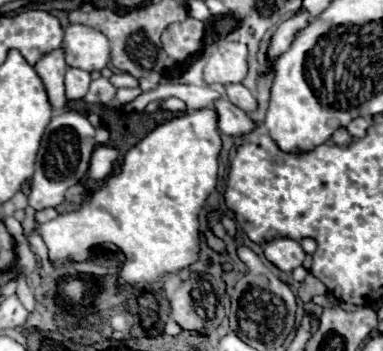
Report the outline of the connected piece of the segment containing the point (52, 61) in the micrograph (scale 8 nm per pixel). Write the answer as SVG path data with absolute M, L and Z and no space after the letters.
M54 50L46 54L38 64L34 66L38 76L44 82L44 88L48 92L48 100L54 110L66 108L66 92L64 92L64 74L66 74L66 62L64 62L64 52Z

